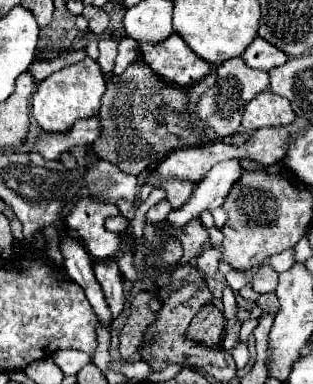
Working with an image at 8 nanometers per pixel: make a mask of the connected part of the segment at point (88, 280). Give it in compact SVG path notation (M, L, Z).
M63 236L61 252L63 252L63 258L65 258L63 264L65 264L65 272L69 274L69 278L85 290L85 296L87 296L89 304L93 306L97 318L101 322L111 324L111 312L107 310L107 302L103 298L101 286L99 286L99 282L93 274L91 256L83 250L83 246L79 242L75 242L69 236Z

